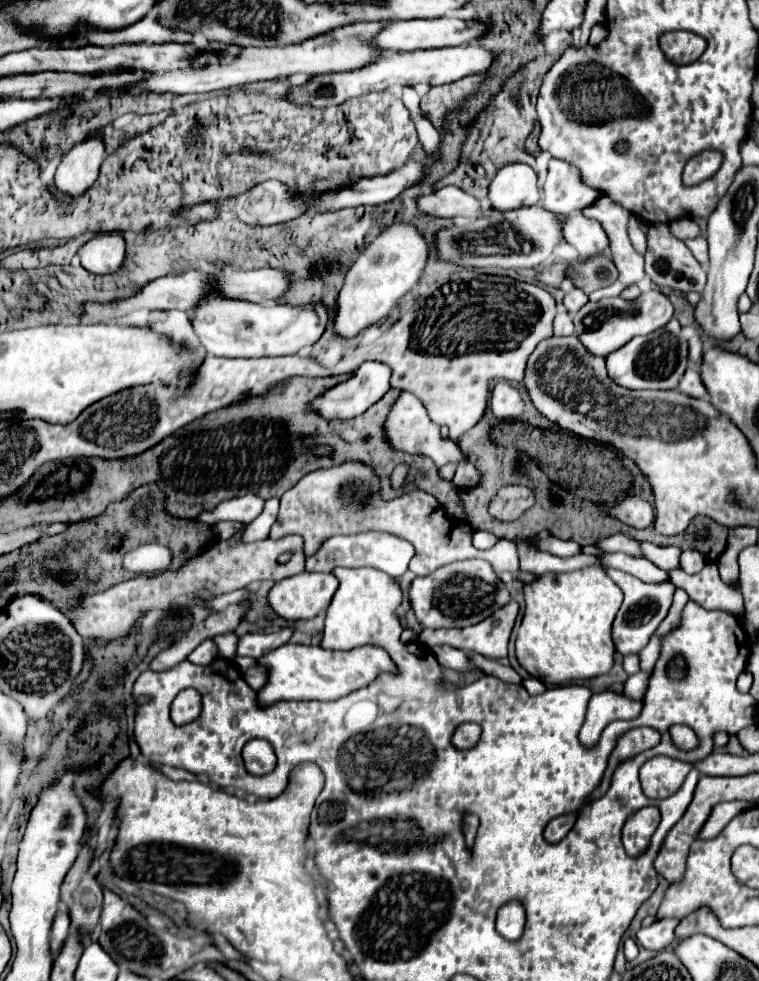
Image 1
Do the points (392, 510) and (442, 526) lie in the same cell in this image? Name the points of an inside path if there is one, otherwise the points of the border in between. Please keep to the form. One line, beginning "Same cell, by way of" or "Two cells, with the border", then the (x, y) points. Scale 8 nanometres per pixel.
Same cell, by way of (413, 527)

